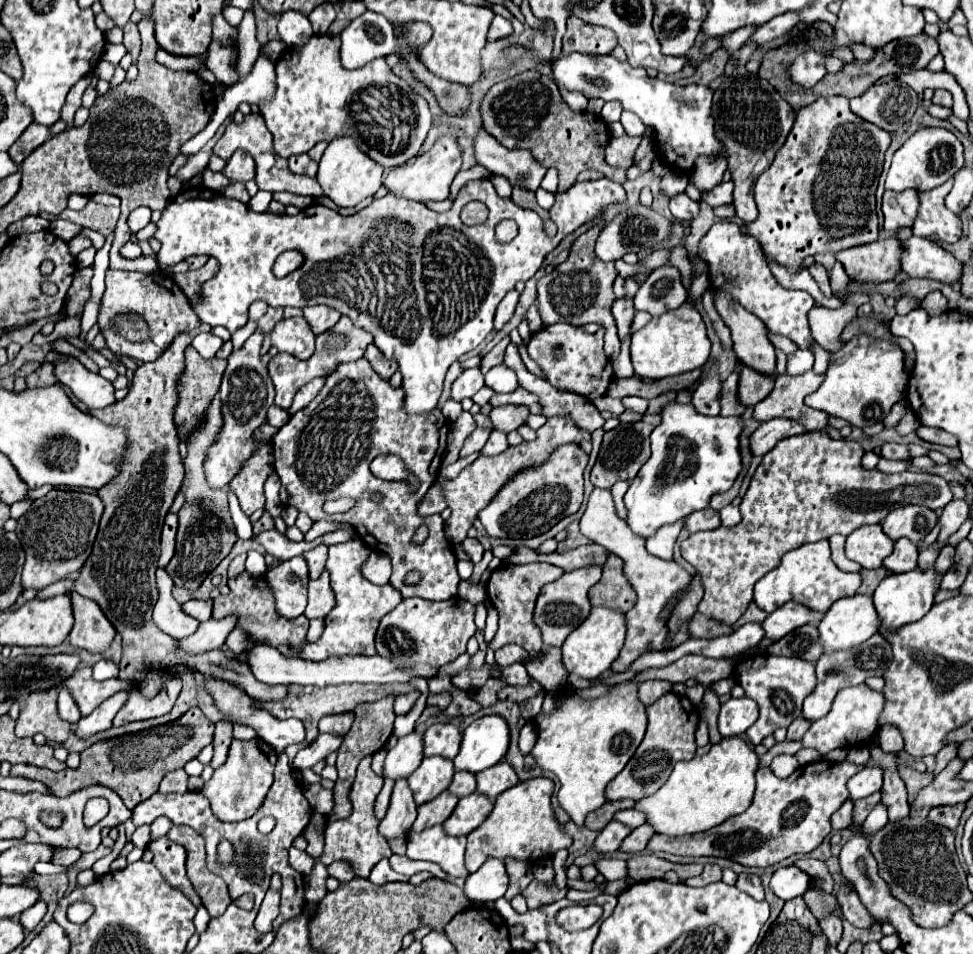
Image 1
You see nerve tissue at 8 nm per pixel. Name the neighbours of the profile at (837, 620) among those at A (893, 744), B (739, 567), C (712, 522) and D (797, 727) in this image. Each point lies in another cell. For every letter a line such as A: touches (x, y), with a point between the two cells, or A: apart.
A: apart
B: apart
C: apart
D: apart

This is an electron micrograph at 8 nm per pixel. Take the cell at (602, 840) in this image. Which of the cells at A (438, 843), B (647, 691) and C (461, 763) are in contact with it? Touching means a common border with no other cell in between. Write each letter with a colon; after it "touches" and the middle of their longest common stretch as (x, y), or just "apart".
A: apart
B: apart
C: apart

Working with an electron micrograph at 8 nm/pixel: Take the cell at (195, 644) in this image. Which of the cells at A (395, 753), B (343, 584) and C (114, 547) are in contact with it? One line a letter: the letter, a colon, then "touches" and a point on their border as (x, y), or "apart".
A: apart
B: apart
C: touches (195, 653)

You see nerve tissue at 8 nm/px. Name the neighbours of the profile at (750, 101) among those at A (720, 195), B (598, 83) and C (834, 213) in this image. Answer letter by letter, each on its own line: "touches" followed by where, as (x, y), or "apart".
A: touches (733, 190)
B: touches (714, 124)
C: touches (767, 168)

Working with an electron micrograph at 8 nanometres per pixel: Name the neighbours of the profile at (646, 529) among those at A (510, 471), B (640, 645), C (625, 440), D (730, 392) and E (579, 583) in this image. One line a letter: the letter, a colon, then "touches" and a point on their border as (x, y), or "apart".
A: apart
B: touches (632, 530)
C: touches (650, 448)
D: touches (729, 415)
E: apart

